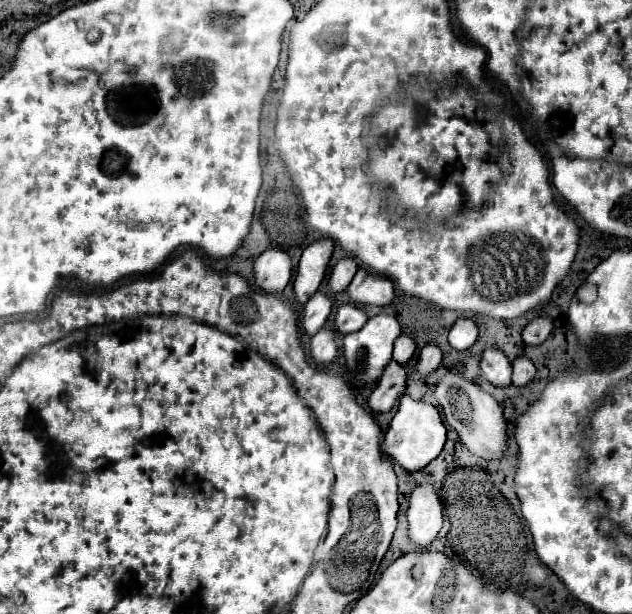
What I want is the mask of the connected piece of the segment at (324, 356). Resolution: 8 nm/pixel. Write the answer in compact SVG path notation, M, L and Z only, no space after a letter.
M322 327L310 339L310 357L316 365L330 365L336 357L336 331Z

